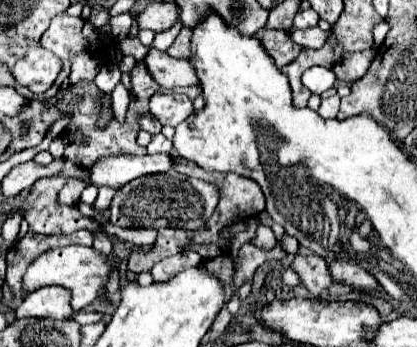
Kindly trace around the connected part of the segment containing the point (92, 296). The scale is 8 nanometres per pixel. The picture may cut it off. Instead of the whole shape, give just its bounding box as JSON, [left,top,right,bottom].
[23,245,111,311]

